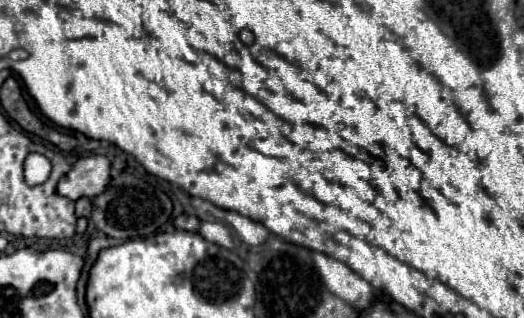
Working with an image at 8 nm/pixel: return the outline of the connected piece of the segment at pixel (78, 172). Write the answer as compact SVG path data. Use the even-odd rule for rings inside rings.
M89 155L75 161L71 171L57 183L57 193L77 201L79 197L95 197L109 183L109 159L105 155Z

